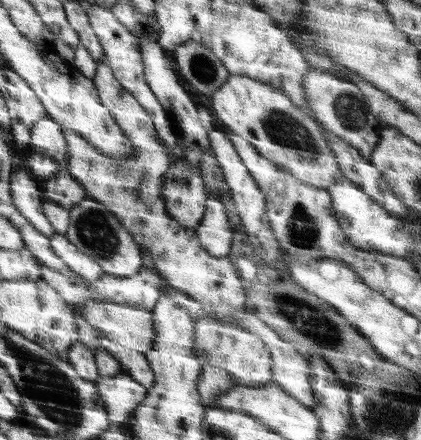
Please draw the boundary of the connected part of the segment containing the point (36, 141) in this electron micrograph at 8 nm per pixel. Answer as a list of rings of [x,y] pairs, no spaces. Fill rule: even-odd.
[[[45,116],[31,128],[33,152],[52,158],[61,170],[68,171],[67,142],[62,135],[60,124]]]

